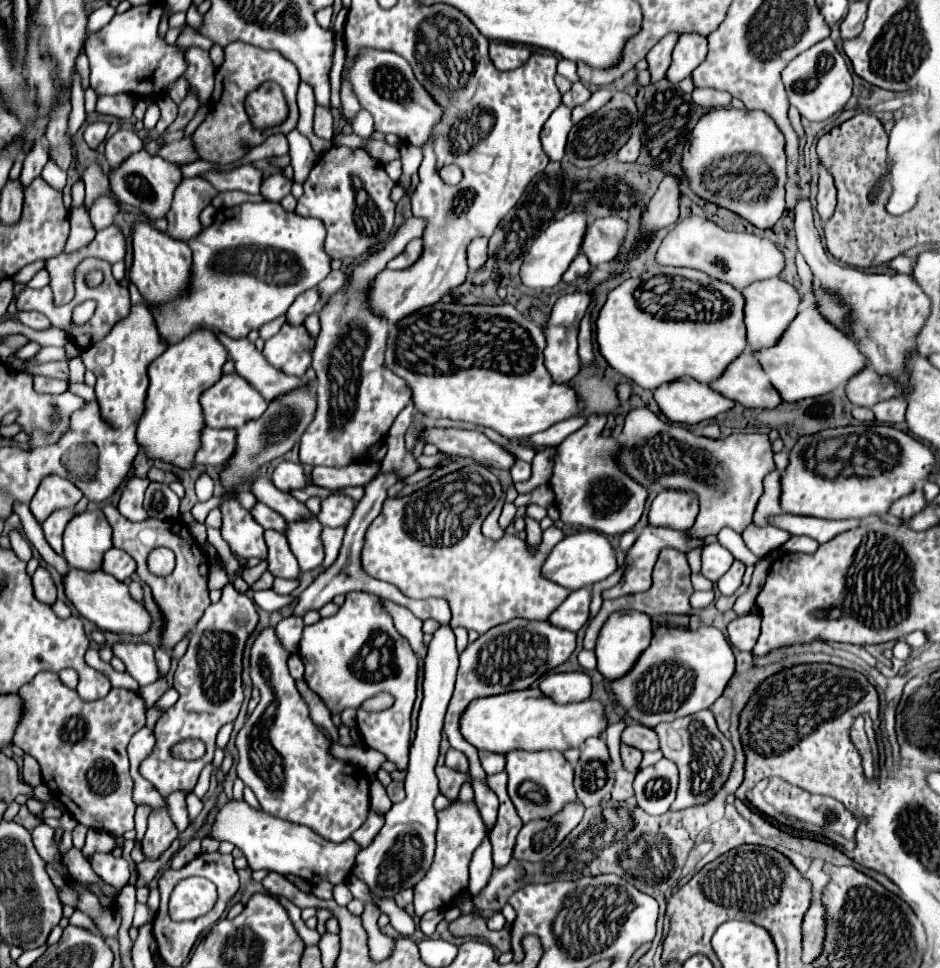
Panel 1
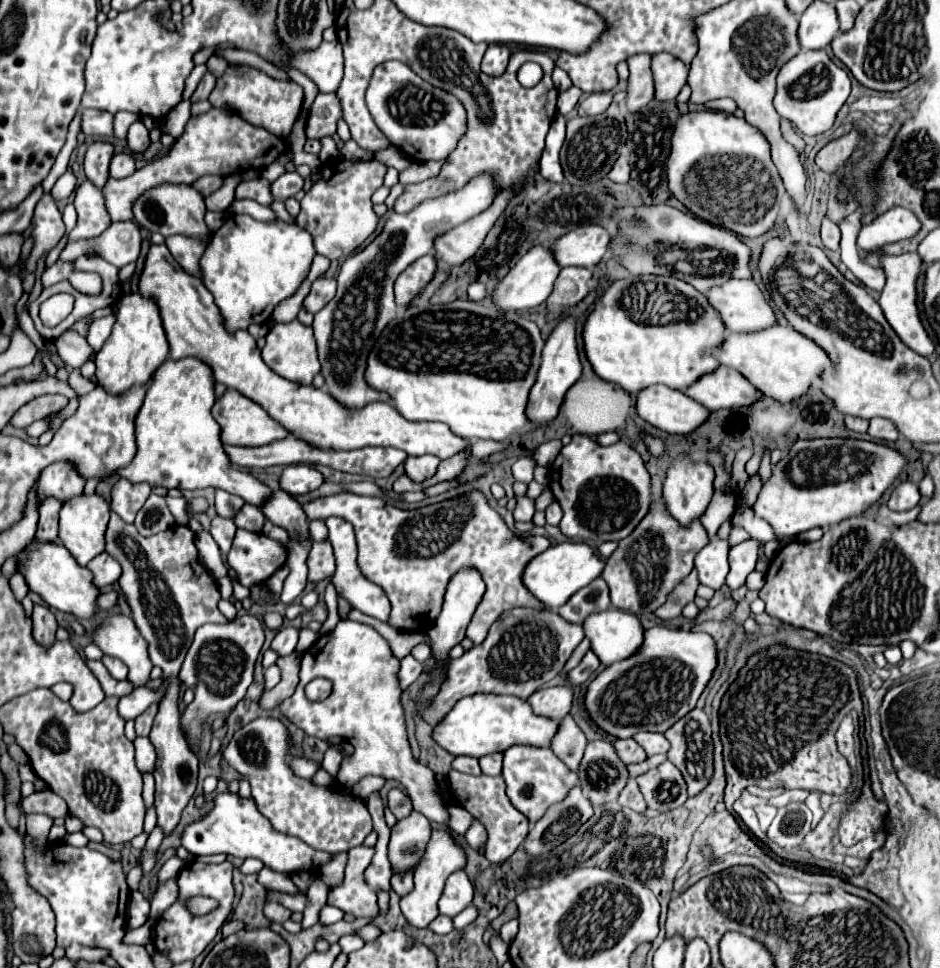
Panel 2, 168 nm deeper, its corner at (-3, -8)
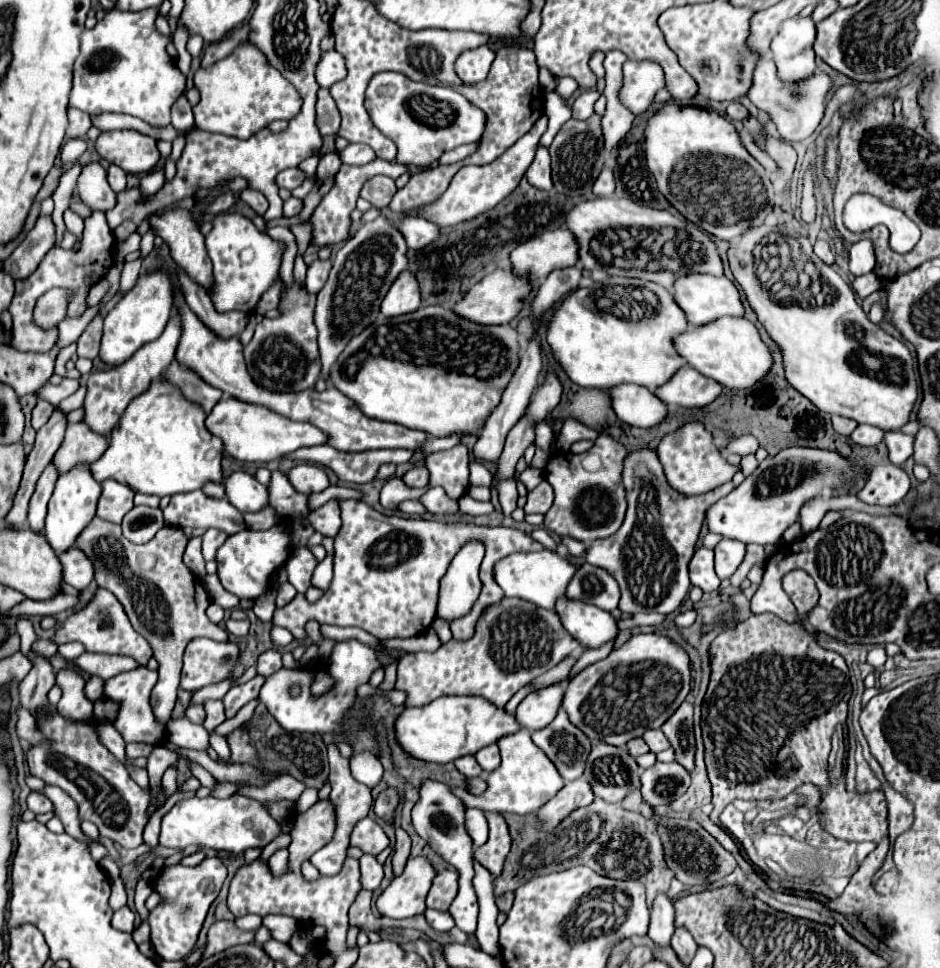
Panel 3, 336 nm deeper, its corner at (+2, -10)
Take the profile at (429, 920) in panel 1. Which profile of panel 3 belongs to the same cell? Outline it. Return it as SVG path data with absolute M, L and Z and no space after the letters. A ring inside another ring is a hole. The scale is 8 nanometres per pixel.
M427 910L425 918L429 922L431 928L439 930L439 932L447 932L453 928L453 918L449 912L439 912L439 910Z

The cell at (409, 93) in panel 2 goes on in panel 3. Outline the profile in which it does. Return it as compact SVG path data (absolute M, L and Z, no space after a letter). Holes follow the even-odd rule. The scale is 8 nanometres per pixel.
M379 72L371 78L365 108L375 128L395 142L399 164L431 166L443 152L477 142L485 130L485 114L457 90L415 82L399 72Z

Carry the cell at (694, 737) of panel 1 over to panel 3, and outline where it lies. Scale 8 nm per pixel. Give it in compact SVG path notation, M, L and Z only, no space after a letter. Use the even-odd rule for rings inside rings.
M681 706L673 718L669 718L661 726L663 734L667 736L675 760L689 772L695 768L695 736L693 736L693 706Z

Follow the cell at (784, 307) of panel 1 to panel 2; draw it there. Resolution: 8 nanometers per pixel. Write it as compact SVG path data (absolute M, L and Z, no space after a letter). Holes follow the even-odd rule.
M728 280L704 294L722 316L726 332L756 332L776 322L774 312L754 280Z

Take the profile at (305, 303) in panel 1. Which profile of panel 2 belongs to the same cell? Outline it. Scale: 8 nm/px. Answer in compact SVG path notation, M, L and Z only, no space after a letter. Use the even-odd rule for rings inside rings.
M320 276L318 280L314 280L310 294L304 298L304 308L316 314L320 308L324 308L334 298L334 292L336 292L336 280Z

